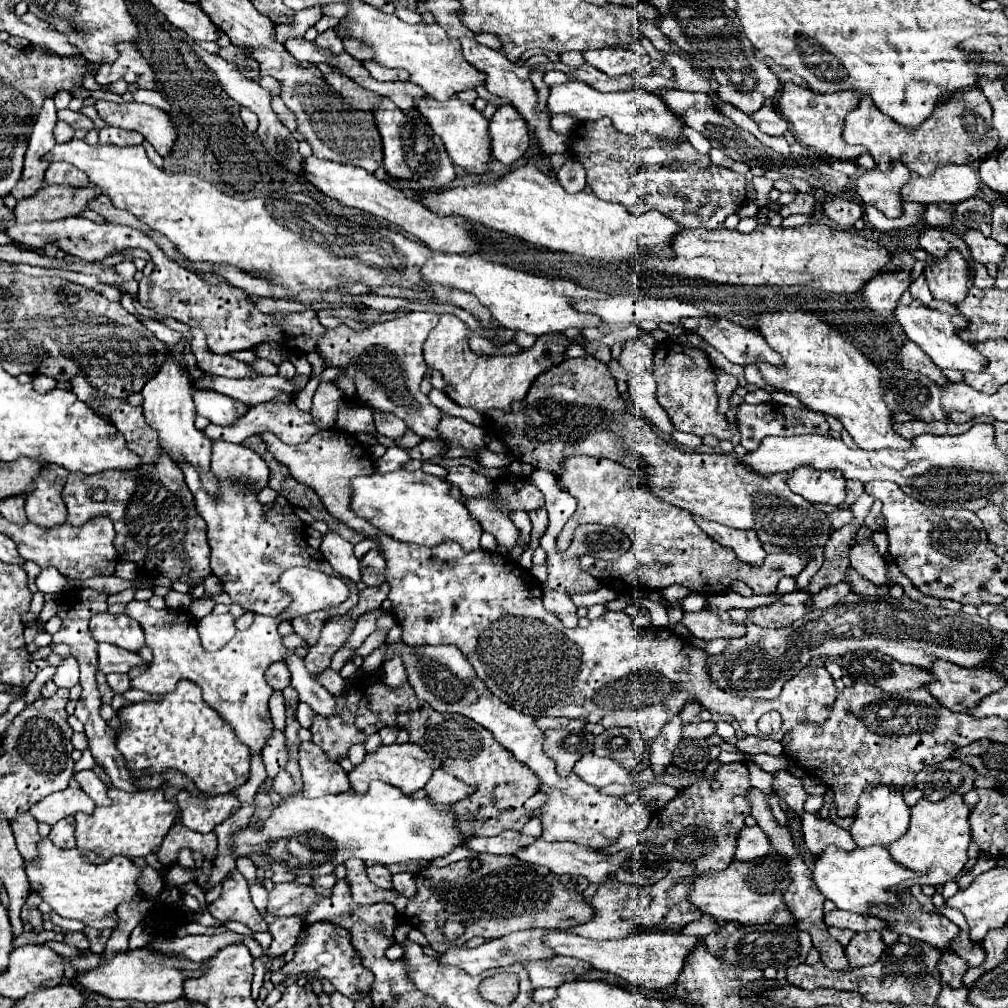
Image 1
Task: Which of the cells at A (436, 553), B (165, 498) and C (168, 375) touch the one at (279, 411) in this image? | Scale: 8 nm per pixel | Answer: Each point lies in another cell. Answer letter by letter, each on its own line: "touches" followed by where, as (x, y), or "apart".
A: touches (284, 441)
B: apart
C: touches (206, 435)

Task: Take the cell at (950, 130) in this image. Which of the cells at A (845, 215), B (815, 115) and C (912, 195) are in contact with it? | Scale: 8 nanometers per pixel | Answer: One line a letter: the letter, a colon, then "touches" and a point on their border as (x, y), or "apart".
A: apart
B: touches (843, 128)
C: touches (947, 165)

